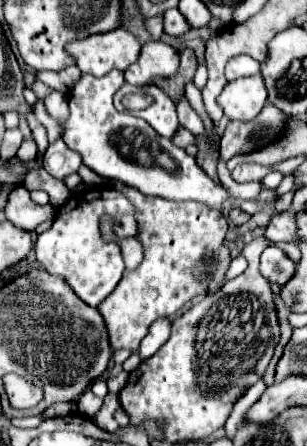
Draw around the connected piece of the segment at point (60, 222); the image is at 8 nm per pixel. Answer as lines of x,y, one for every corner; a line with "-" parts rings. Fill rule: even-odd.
100,187
72,193
72,197
58,209
52,227
40,233
36,239
38,263
50,275
60,275
64,281
68,281
72,291
90,307
98,307
116,289
116,285
124,275
124,261
118,241
104,243
100,239
98,221
100,215
104,213
112,215
120,223
116,227
118,239
136,237
138,221
136,221
136,209
130,203
130,199
112,187

